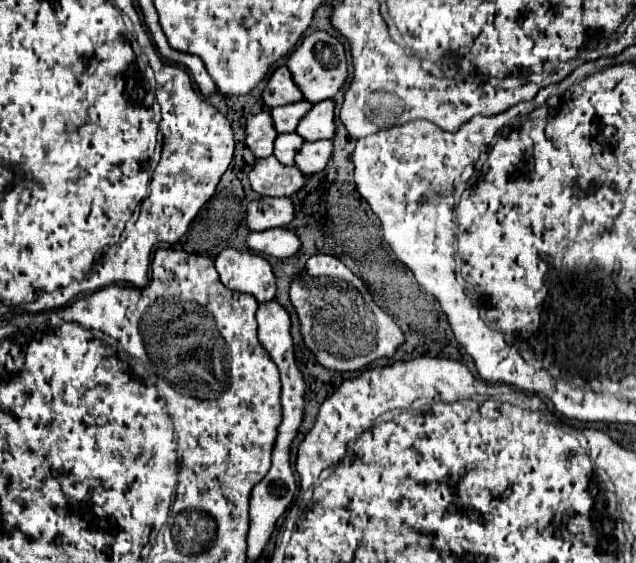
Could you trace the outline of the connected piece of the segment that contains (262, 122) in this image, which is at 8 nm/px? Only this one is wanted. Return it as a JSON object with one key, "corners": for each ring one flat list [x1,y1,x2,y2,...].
{"corners":[[259,112,247,120,247,146,253,150,257,158,267,158,273,154,273,142,277,138,277,130,271,122,269,112]]}

